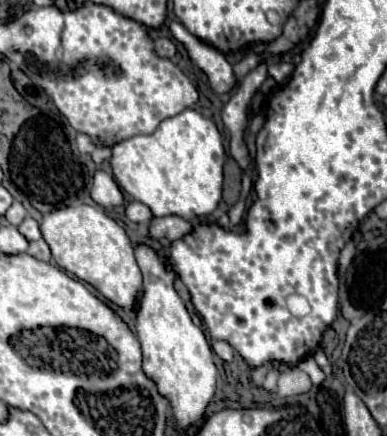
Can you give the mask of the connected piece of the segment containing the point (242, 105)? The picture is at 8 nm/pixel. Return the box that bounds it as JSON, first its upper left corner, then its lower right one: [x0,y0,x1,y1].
[222,64,266,170]

